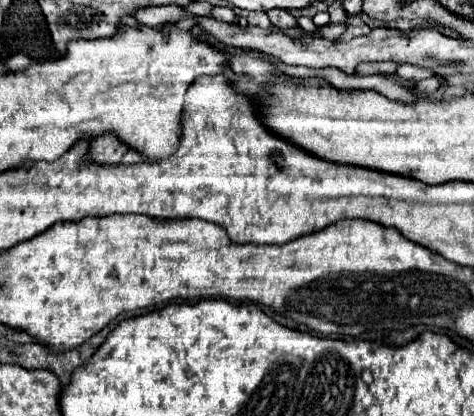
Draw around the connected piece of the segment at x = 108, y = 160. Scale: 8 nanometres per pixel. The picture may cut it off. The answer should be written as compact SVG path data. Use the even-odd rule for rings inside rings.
M103 134L101 138L95 138L89 144L89 160L97 164L119 164L127 148L113 136L113 134Z

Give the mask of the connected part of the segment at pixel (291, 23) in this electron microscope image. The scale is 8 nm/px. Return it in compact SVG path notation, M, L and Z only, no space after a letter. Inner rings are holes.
M269 10L267 12L267 16L269 16L269 20L271 20L271 24L273 26L277 26L279 30L289 30L289 28L299 28L299 24L297 24L297 18L293 16L293 14L289 14L287 10Z

